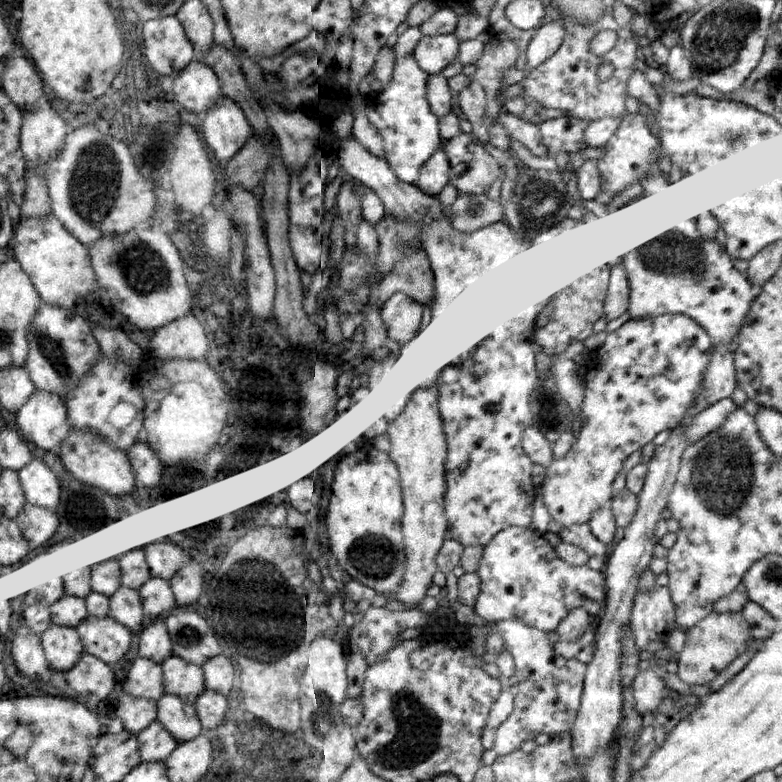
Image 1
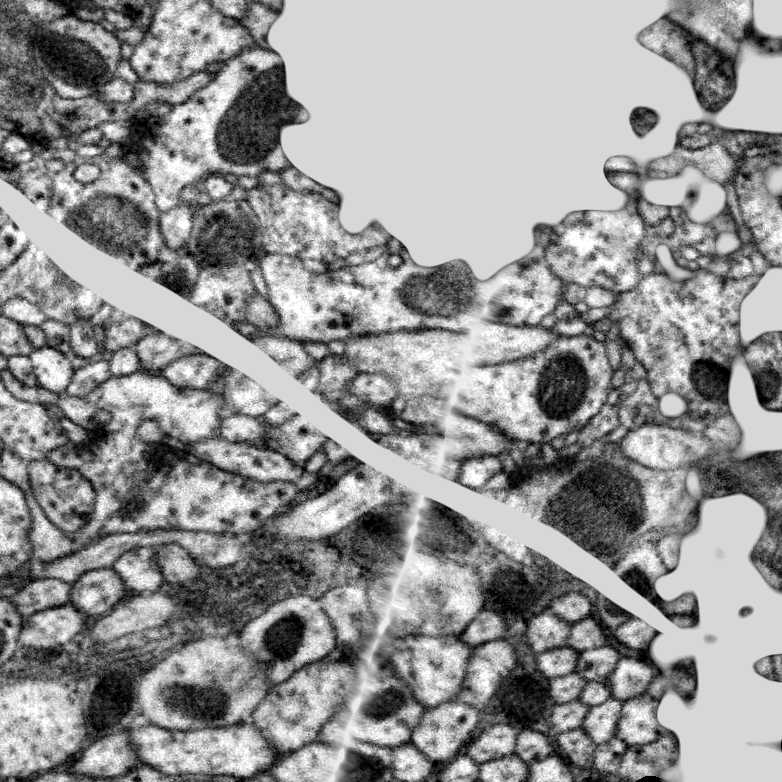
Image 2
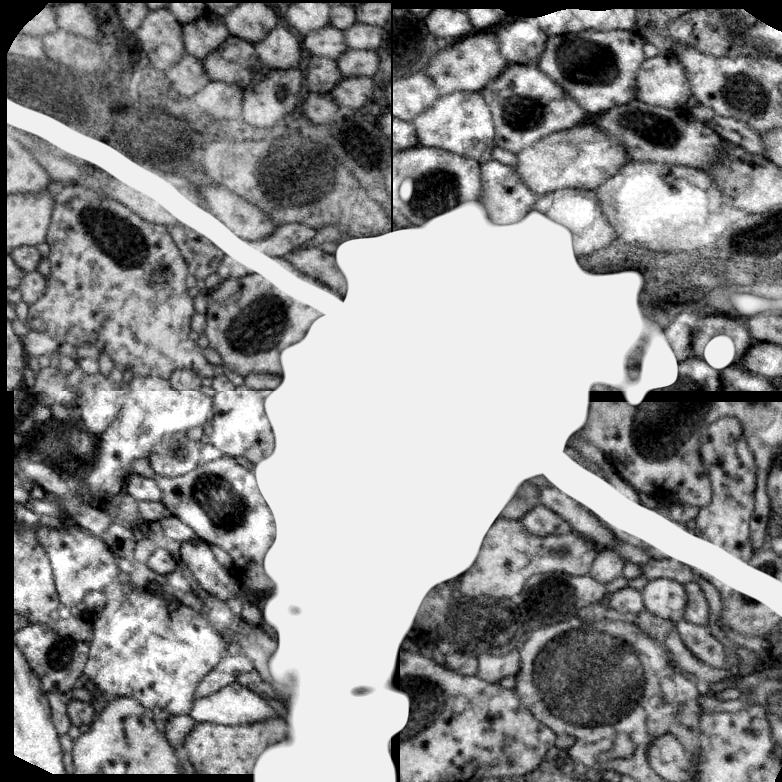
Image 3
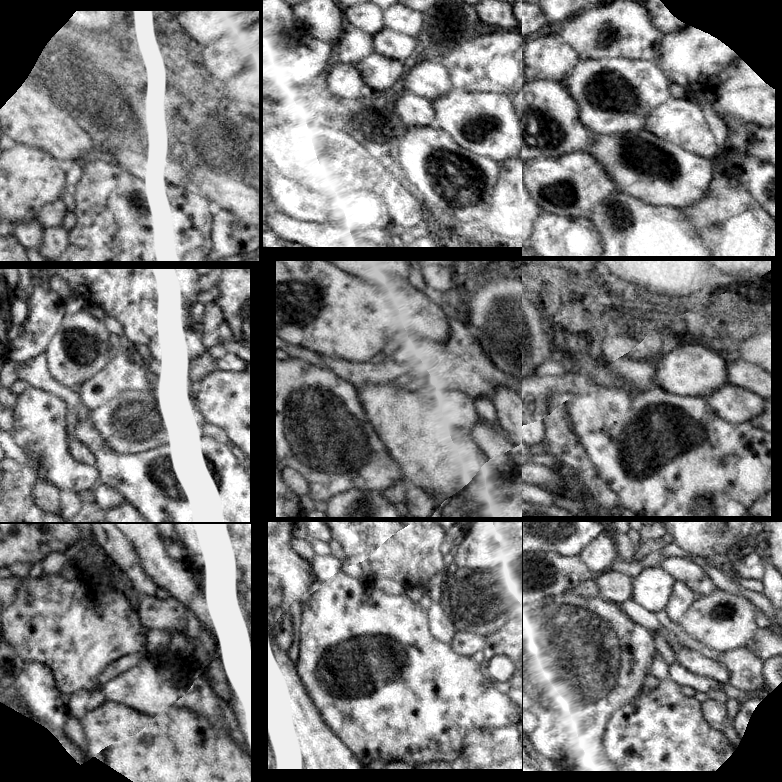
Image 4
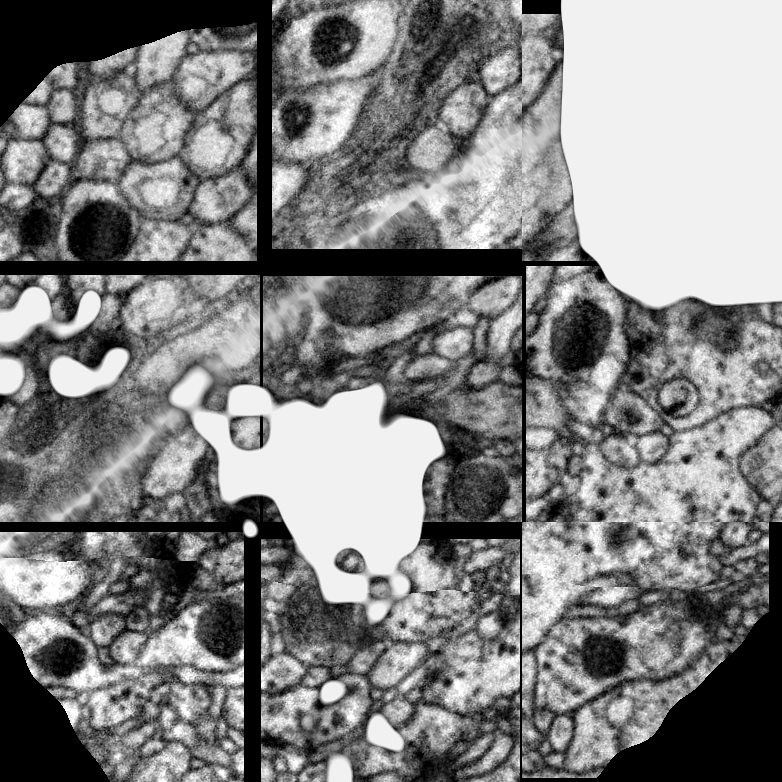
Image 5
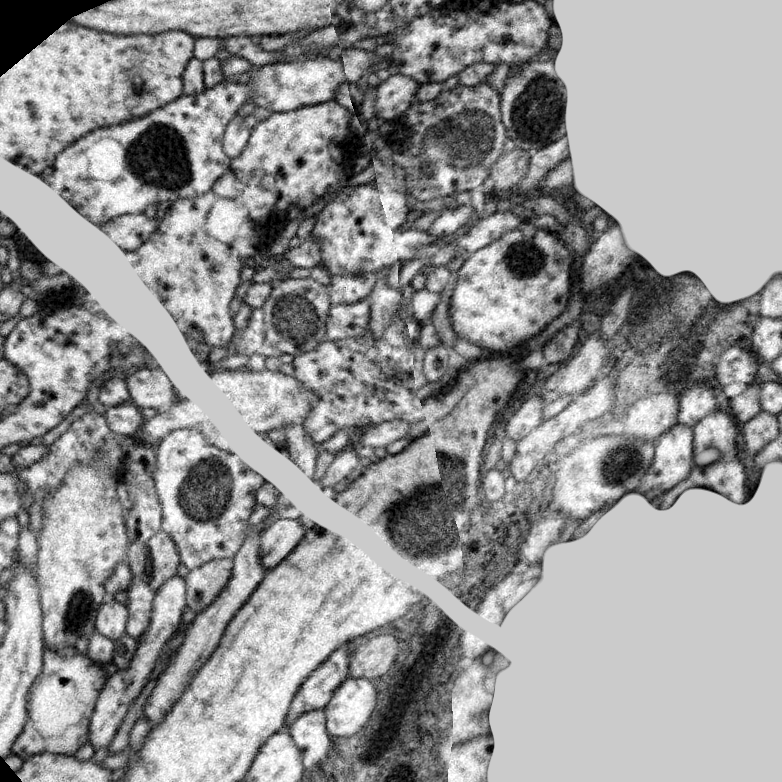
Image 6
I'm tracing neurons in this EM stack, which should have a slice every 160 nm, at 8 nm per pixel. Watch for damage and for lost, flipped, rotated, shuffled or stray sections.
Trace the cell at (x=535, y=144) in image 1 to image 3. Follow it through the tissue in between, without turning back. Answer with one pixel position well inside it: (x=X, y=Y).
(x=492, y=668)

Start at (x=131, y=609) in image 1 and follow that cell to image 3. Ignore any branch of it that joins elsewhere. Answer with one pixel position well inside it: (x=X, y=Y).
(x=327, y=42)

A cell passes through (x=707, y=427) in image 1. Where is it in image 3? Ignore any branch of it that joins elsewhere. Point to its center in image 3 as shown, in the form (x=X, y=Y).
(x=225, y=673)

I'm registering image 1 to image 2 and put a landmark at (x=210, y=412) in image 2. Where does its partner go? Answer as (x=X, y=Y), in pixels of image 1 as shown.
(x=383, y=201)

